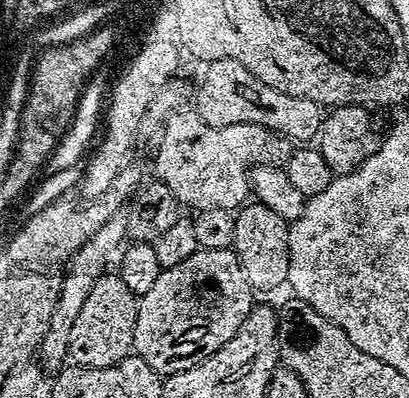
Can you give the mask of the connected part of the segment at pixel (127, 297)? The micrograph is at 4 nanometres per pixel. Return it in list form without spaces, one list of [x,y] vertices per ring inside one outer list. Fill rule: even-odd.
[[[118,273],[100,275],[82,304],[74,326],[70,328],[68,353],[71,362],[81,367],[109,367],[133,354],[137,306],[138,296]]]

